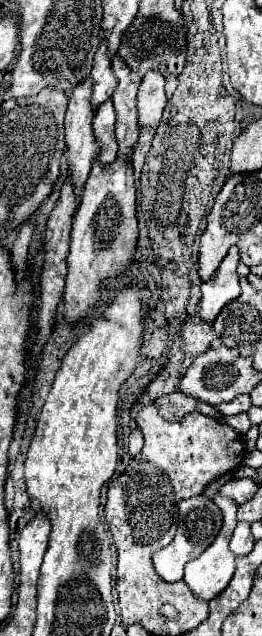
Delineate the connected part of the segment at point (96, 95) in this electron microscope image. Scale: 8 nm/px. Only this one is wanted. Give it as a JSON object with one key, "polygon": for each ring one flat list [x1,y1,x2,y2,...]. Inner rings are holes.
{"polygon":[[103,40,97,54,95,54,95,64,91,70,91,82,93,82,93,94,91,94,91,106,97,110,101,102,107,102,117,86,117,78,113,74,109,56,107,56,107,42]]}

